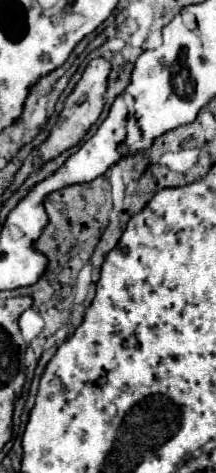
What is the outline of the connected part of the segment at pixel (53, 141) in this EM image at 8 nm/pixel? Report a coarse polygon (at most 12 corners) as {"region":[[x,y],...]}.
{"region":[[87,64],[37,152],[77,146],[103,112],[111,64]]}

